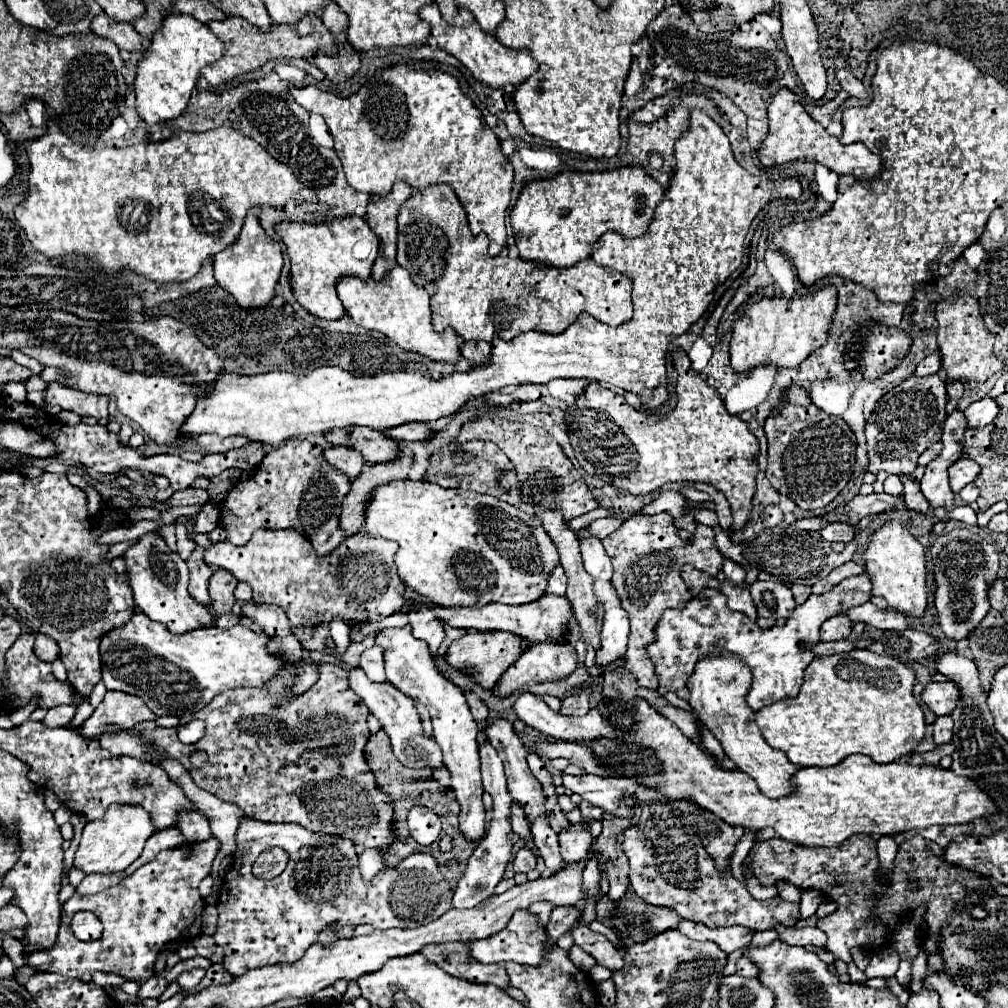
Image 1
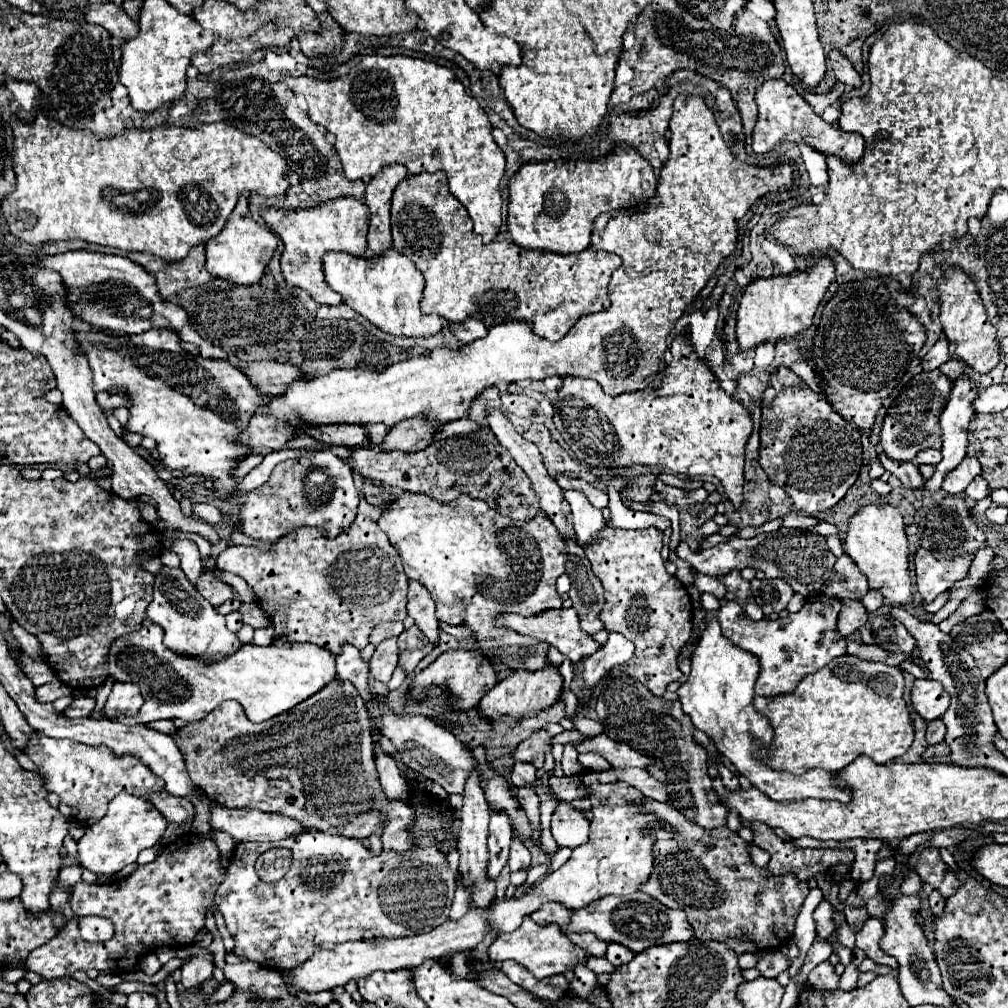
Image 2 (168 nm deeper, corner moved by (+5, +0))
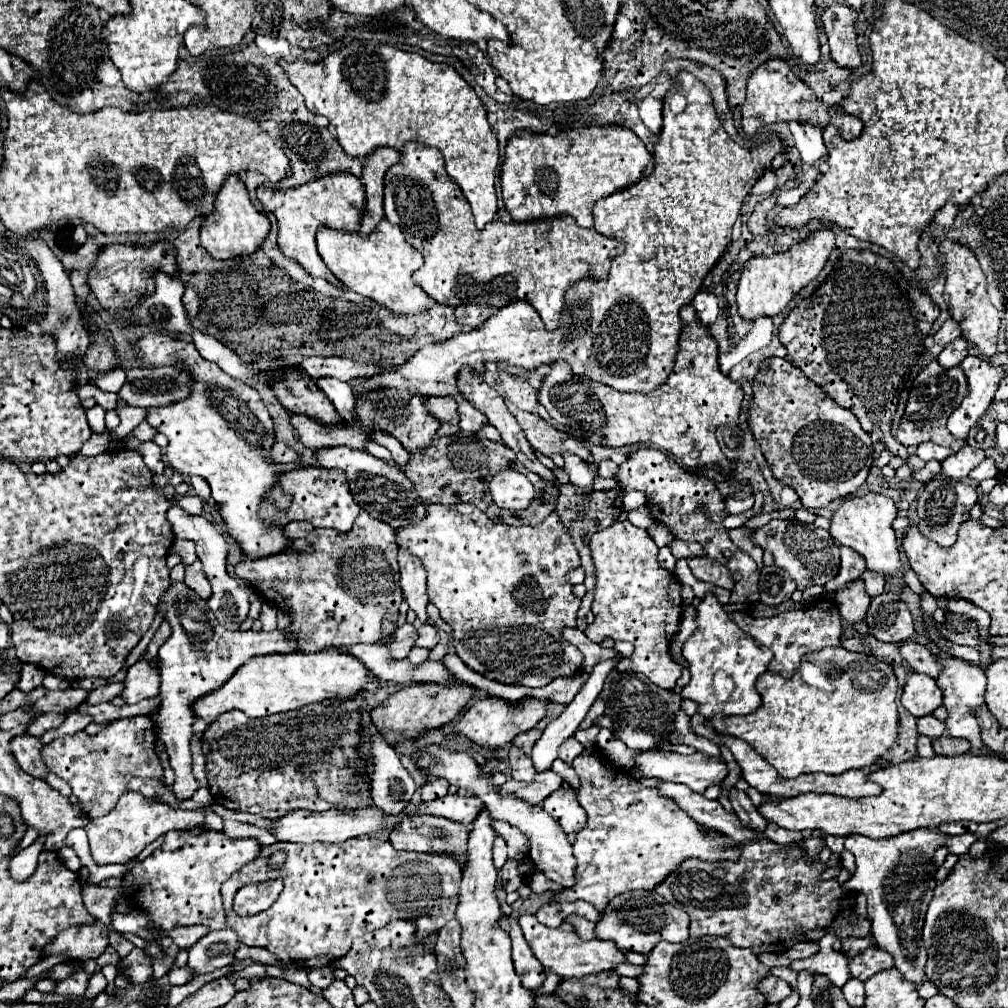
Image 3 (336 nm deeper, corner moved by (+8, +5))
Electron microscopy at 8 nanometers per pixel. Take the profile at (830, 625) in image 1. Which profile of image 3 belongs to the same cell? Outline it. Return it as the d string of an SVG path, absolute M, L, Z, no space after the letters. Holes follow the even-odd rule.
M854 580L848 586L840 588L836 592L834 600L838 604L840 616L850 624L856 624L856 622L864 620L864 614L870 606L870 596L866 594L862 580Z

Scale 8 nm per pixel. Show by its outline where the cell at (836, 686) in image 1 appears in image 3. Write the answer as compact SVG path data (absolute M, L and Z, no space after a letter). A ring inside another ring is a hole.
M824 648L820 652L806 654L792 678L786 680L778 674L764 672L756 682L756 690L762 696L762 706L756 712L730 718L714 716L708 724L712 724L720 734L730 734L748 742L778 770L782 778L796 778L806 772L842 774L852 768L868 768L894 746L900 734L894 670L886 662L862 652Z

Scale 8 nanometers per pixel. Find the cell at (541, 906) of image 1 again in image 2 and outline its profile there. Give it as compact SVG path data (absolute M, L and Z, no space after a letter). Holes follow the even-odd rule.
M545 903L539 911L535 911L531 915L531 919L535 923L541 923L541 925L551 925L551 923L559 923L559 925L567 925L571 921L571 915L573 911L567 909L565 905L561 903Z

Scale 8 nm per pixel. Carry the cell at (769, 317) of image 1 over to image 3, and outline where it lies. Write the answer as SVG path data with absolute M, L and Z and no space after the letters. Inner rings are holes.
M820 228L810 238L806 238L804 242L800 242L798 246L786 252L778 252L768 258L764 256L750 258L744 264L744 270L738 282L738 292L736 292L740 316L744 320L756 320L760 316L780 314L798 296L802 288L806 288L810 282L818 278L832 250L834 250L834 232L830 228Z

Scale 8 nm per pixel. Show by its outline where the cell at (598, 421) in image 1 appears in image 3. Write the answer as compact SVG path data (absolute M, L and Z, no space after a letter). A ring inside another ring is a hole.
M690 304L680 310L680 318L684 328L680 334L672 372L668 380L654 392L616 392L606 384L574 376L566 362L554 362L552 372L542 382L538 402L562 426L560 430L580 442L608 448L642 444L666 452L686 468L718 464L728 474L732 474L736 462L722 454L716 432L720 428L728 428L734 434L742 434L738 428L738 418L744 392L736 382L720 372L716 342L708 330L700 326L698 316Z

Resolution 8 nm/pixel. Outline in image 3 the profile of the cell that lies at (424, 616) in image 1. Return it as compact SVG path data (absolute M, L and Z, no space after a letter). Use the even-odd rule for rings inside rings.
M400 550L398 552L398 562L400 562L400 586L404 592L404 600L408 602L410 610L416 612L420 622L428 620L426 606L428 606L428 596L426 596L426 570L416 556Z

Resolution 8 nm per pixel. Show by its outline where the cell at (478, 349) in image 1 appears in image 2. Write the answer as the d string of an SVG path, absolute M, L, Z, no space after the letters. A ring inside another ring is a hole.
M467 317L461 323L451 323L451 331L461 343L471 343L477 337L485 337L487 335L485 323L481 319L473 319L473 317Z

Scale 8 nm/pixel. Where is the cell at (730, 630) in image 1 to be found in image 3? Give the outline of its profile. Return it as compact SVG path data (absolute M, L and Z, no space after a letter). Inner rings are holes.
M820 596L812 604L776 614L772 618L754 618L754 616L746 614L744 610L732 612L730 618L740 626L740 630L744 630L756 642L760 642L762 646L766 646L774 652L774 658L768 664L768 672L776 672L782 678L792 678L792 674L798 670L798 664L800 664L804 654L816 652L816 650L822 650L822 648L842 646L840 612L836 610L836 604L830 598L824 598L824 596Z

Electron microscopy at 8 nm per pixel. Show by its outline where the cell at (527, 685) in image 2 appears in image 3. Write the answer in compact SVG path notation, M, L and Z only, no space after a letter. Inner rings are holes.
M488 696L484 700L478 700L474 706L470 706L466 710L466 714L460 718L456 732L460 732L462 736L470 738L472 742L486 746L486 748L502 748L506 744L512 742L514 736L518 736L520 732L526 732L530 728L534 728L544 716L546 716L546 708L548 708L548 700L538 700L538 698L522 698L518 702L508 702L504 698L494 698Z

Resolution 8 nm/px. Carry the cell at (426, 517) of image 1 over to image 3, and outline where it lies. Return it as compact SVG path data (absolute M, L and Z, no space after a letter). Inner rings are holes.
M428 504L426 510L426 518L422 518L420 522L416 522L416 526L404 526L404 530L396 530L396 542L402 550L408 550L410 554L418 556L422 560L422 566L428 572L428 596L430 602L440 610L440 616L444 622L448 622L452 626L452 636L454 636L454 646L456 646L456 654L462 658L462 662L472 668L474 672L496 680L496 682L504 682L504 684L522 684L522 686L546 686L548 682L552 682L556 676L572 676L580 670L582 664L582 654L578 652L576 646L568 644L562 638L562 628L564 626L576 626L576 612L580 608L580 598L576 598L572 594L572 584L566 582L566 572L570 572L572 568L580 566L580 556L578 550L574 548L566 528L562 526L560 518L556 512L552 512L544 522L540 522L538 526L508 526L508 524L494 524L480 508L472 506L472 504L456 504L456 506L444 506L444 504Z

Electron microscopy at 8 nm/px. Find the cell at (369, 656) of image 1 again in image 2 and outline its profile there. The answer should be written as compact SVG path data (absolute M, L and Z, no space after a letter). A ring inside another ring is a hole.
M389 637L385 639L375 655L369 659L371 663L371 677L383 681L383 683L389 683L397 663L399 663L399 647L397 647L397 637Z

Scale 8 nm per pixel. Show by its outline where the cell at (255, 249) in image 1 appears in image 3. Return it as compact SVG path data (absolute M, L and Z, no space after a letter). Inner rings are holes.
M230 176L228 182L224 182L224 186L216 198L216 212L210 214L202 222L200 240L212 258L232 260L232 258L252 256L260 248L260 242L268 236L268 230L270 230L270 220L266 218L266 214L260 214L252 206L244 182L238 176Z

